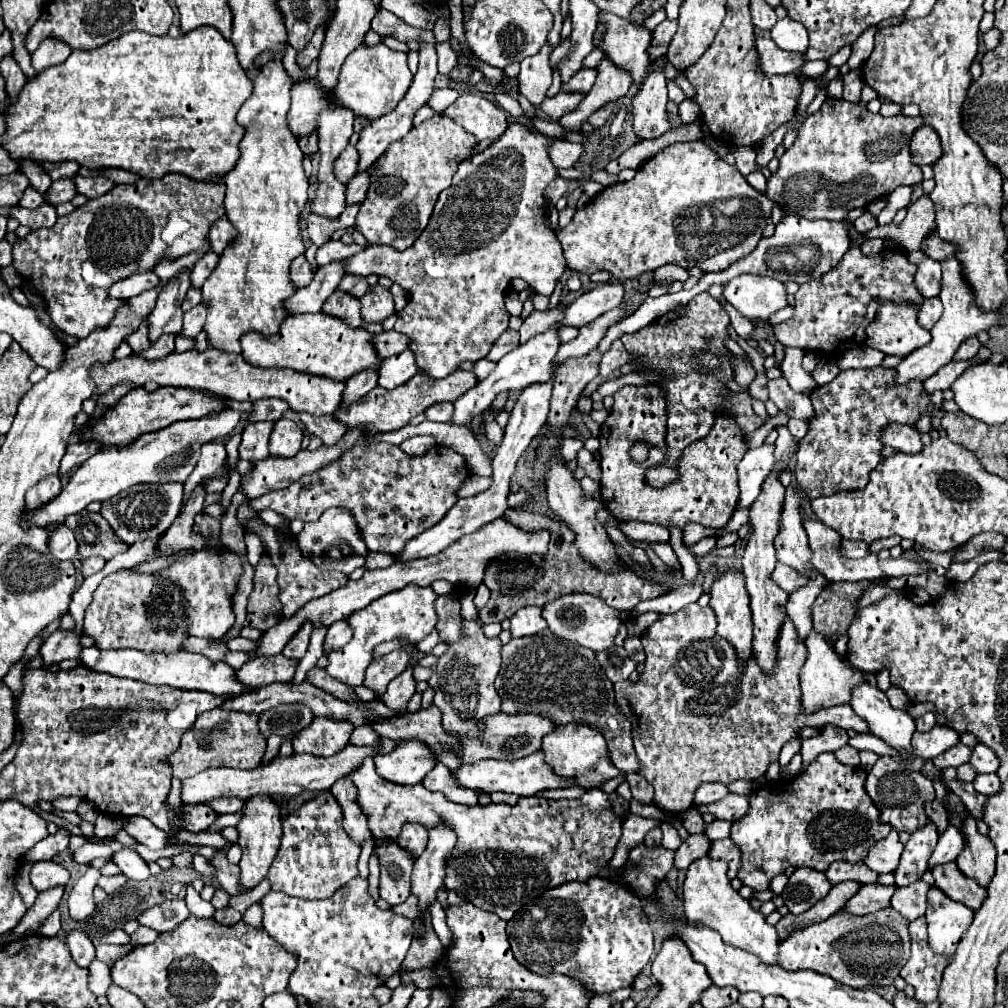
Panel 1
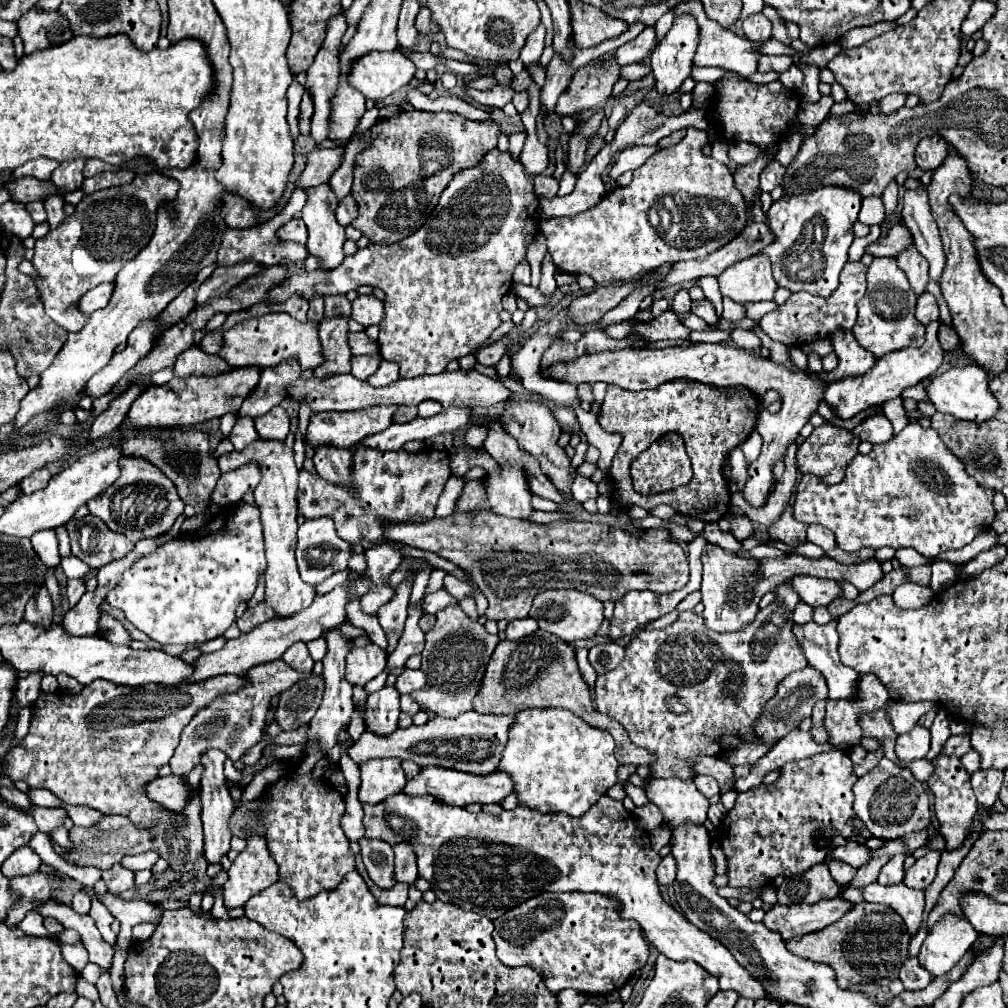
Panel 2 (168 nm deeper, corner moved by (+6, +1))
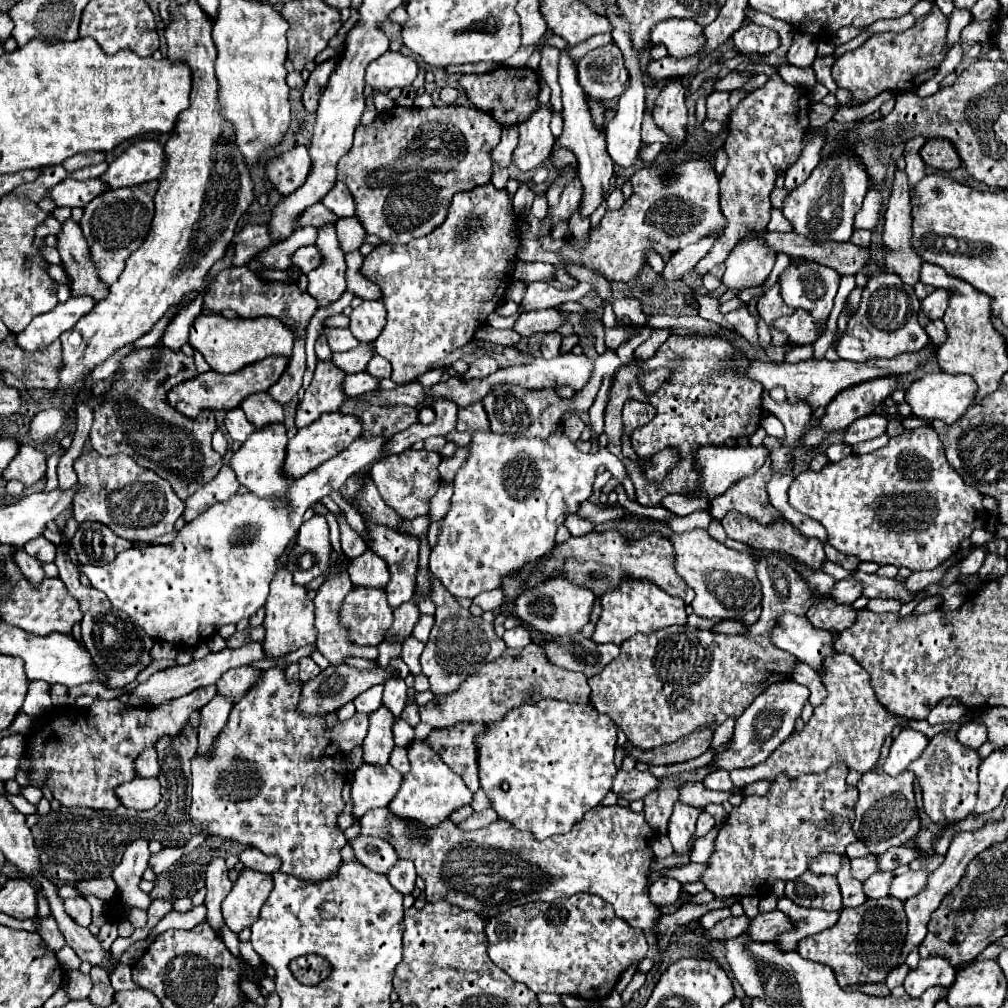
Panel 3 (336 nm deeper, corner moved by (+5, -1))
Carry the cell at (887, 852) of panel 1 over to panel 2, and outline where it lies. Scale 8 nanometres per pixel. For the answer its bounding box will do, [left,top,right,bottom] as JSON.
[832,841,872,869]

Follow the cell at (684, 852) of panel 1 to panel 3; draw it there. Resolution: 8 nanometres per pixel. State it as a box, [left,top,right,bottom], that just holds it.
[649,877,681,909]

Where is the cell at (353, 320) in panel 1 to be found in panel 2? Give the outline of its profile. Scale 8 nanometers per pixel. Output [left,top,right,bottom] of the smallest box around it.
[314,317,352,377]

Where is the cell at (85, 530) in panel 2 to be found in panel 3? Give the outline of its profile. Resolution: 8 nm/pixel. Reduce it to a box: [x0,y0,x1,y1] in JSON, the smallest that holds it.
[71,521,133,563]

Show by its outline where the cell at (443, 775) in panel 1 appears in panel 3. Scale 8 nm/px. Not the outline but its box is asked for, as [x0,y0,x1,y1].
[389,747,409,775]

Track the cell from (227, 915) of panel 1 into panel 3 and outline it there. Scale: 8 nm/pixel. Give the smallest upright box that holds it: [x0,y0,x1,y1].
[113,839,151,909]

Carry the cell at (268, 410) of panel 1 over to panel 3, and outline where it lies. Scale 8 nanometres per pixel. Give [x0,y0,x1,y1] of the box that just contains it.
[269,339,305,403]

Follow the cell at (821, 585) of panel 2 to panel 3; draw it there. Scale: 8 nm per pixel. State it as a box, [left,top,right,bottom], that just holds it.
[831,579,861,603]

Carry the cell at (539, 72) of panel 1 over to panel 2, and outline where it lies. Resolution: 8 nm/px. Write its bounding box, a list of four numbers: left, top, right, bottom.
[520,25,546,67]

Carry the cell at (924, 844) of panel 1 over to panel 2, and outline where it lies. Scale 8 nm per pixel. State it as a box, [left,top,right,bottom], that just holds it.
[878,853,908,885]

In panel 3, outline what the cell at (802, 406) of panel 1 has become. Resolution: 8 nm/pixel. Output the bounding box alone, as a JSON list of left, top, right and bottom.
[843,413,887,445]

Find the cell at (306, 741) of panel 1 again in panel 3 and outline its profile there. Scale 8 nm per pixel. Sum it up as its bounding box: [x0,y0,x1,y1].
[313,551,379,665]

